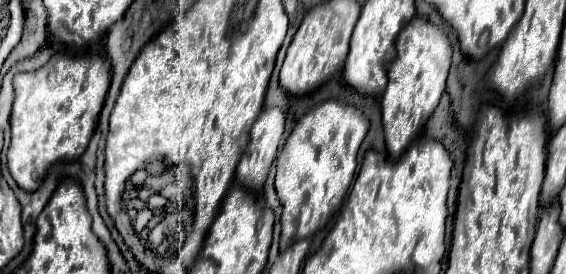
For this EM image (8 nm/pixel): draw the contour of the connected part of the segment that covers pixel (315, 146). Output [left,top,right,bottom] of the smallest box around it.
[275,98,369,248]

